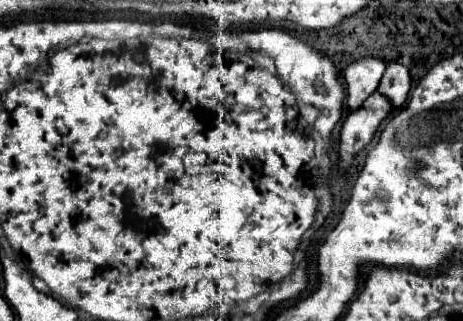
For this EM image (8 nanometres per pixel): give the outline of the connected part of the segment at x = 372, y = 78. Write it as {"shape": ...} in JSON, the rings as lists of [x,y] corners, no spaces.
{"shape":[[[361,57],[345,69],[349,109],[357,109],[359,105],[363,105],[363,101],[377,89],[385,69],[387,63],[379,57]]]}

